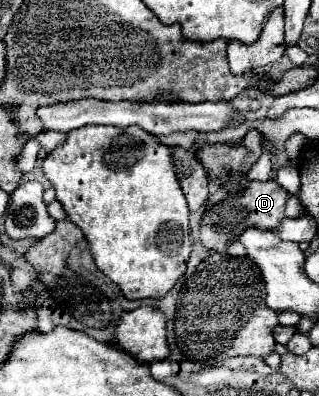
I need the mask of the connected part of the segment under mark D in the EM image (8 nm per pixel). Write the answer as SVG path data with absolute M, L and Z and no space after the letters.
M273 179L249 181L247 187L243 189L243 195L237 195L237 197L227 195L223 201L219 201L217 205L213 205L209 211L203 213L201 231L199 231L201 243L211 251L225 251L225 243L237 239L237 235L239 235L239 231L243 231L243 227L249 227L249 225L257 225L263 229L279 227L281 221L285 219L287 195L289 193L281 185L277 185L277 181L273 181Z

